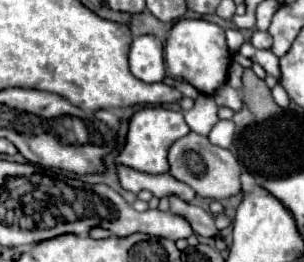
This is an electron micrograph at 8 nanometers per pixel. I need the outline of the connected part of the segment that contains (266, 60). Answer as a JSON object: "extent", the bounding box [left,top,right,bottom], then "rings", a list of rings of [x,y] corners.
{"extent":[239,43,281,81],"rings":[[[243,43],[243,45],[241,45],[241,49],[239,49],[239,53],[241,53],[241,55],[245,55],[245,57],[249,57],[251,61],[259,63],[259,65],[261,65],[261,67],[267,71],[267,75],[277,77],[277,81],[281,79],[281,71],[279,71],[279,59],[277,59],[277,57],[275,57],[271,51],[251,47],[251,43]]]}

